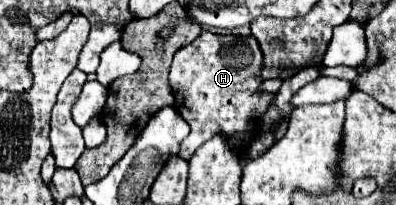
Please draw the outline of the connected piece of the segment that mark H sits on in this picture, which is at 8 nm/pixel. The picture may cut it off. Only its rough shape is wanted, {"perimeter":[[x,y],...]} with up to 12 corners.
{"perimeter":[[207,30],[171,64],[189,124],[177,156],[221,134],[243,154],[275,94],[253,36]]}

